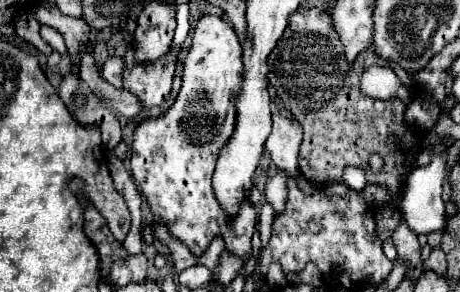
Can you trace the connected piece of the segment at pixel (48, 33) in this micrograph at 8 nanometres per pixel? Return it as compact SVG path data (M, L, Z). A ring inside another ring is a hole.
M42 25L42 29L40 29L40 35L42 35L42 39L54 49L54 51L58 51L60 55L64 55L64 53L68 53L66 51L66 45L64 45L64 37L56 31L56 29L52 29L52 27L46 27L46 25Z

